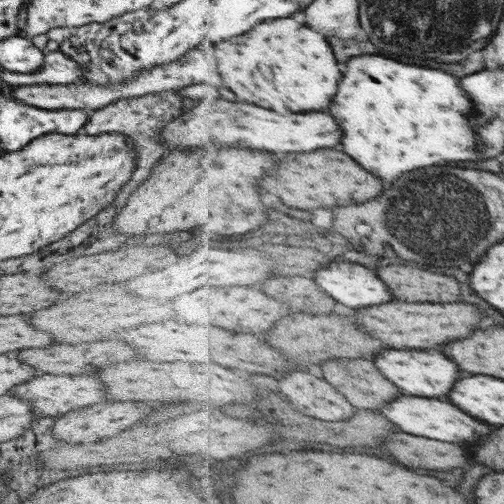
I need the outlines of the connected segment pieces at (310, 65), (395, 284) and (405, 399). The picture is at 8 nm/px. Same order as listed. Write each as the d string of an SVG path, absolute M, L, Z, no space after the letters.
M293 18L271 20L255 26L235 40L219 42L215 58L223 84L233 90L241 100L271 108L275 112L323 112L331 106L333 96L343 80L345 64L341 64L325 36Z
M387 266L379 270L399 300L407 302L455 302L461 296L461 284L443 274L425 272L409 266Z
M399 396L397 400L385 404L381 408L381 414L391 420L399 430L415 434L415 436L425 436L433 440L443 440L443 442L475 442L481 440L485 434L491 432L491 426L471 418L457 406L441 400L431 400L431 398L419 398L419 396Z

